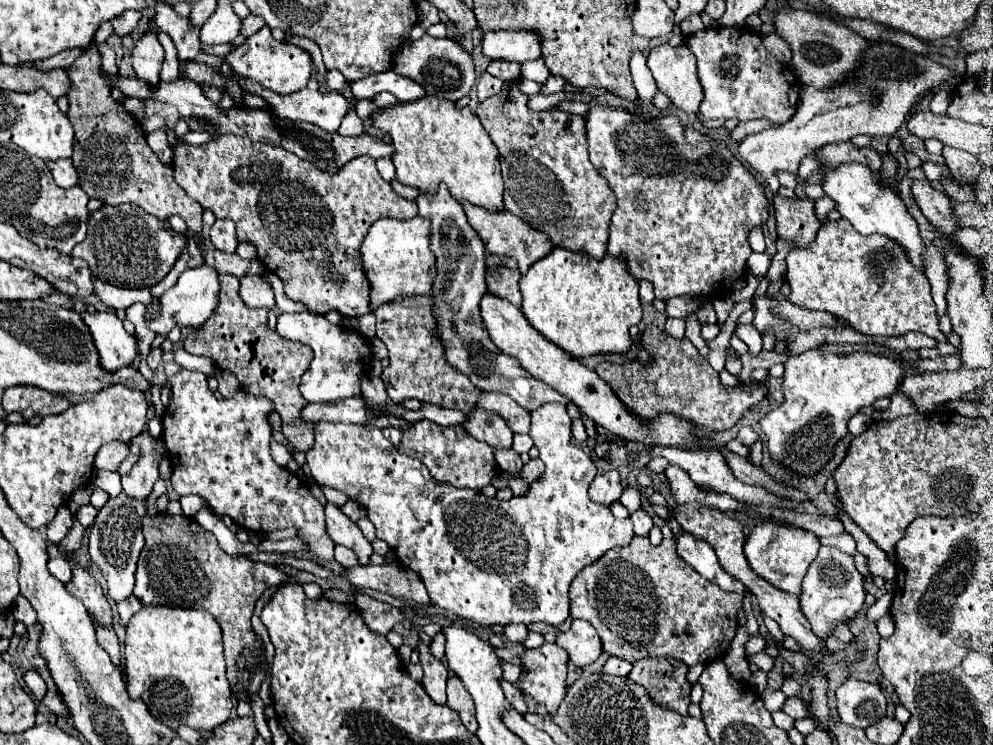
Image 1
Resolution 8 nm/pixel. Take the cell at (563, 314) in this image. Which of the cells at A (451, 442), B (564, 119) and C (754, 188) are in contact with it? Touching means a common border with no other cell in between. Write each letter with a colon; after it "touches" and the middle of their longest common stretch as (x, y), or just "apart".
A: apart
B: touches (582, 252)
C: touches (625, 265)

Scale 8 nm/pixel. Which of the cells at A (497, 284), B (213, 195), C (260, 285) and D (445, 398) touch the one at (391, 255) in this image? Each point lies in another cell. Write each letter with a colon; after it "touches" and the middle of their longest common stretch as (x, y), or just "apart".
A: apart
B: touches (360, 255)
C: apart
D: touches (402, 297)

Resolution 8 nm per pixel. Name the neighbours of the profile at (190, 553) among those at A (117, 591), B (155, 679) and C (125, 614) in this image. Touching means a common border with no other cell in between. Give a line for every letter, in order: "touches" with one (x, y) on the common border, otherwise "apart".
A: touches (139, 554)
B: touches (217, 625)
C: touches (138, 599)

